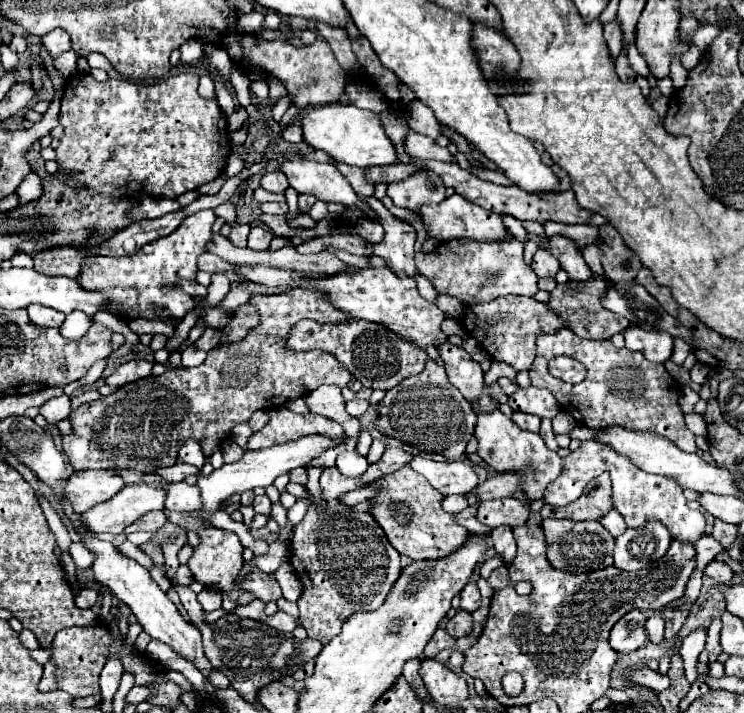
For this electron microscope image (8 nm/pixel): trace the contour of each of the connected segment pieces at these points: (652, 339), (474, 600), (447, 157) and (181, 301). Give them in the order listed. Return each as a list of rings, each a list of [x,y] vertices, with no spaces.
[[[634,325],[624,331],[624,339],[626,339],[626,349],[640,351],[646,355],[648,361],[654,361],[654,363],[668,361],[672,355],[672,347],[674,347],[672,335],[650,333],[650,331],[644,331]]]
[[[468,583],[462,593],[460,593],[460,609],[464,611],[476,611],[480,607],[480,591],[478,591],[478,585],[476,583]]]
[[[408,131],[406,135],[406,153],[414,159],[438,159],[446,163],[456,161],[456,157],[448,149],[440,147],[434,139],[420,135],[416,131]]]
[[[204,209],[204,211],[196,211],[194,215],[188,215],[180,227],[176,231],[172,231],[166,237],[160,237],[148,245],[144,245],[140,251],[126,255],[126,257],[90,257],[80,273],[80,285],[86,291],[100,291],[106,293],[106,309],[114,315],[120,315],[124,319],[136,319],[136,317],[144,317],[144,319],[156,319],[162,321],[162,317],[158,317],[158,309],[162,309],[164,313],[170,313],[170,317],[174,317],[174,321],[168,321],[168,325],[178,325],[180,319],[194,309],[194,301],[196,297],[184,293],[178,285],[180,279],[196,279],[198,273],[198,257],[206,251],[206,245],[212,239],[212,223],[214,223],[216,215],[212,209]]]

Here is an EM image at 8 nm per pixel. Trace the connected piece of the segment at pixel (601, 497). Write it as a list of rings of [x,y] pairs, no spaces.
[[[604,473],[586,485],[578,501],[564,507],[544,505],[540,515],[542,519],[556,517],[556,519],[574,519],[574,521],[600,521],[600,517],[604,517],[610,509],[614,509],[612,489],[610,489],[610,477]]]

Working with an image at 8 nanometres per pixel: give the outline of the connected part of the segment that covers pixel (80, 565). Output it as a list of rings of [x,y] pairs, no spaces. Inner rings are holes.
[[[72,541],[68,551],[70,551],[70,557],[72,557],[74,563],[76,563],[76,571],[78,571],[78,573],[90,569],[90,565],[92,565],[92,561],[94,561],[94,555],[92,555],[80,541]]]

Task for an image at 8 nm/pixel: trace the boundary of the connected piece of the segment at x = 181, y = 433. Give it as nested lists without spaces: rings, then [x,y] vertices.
[[[294,287],[280,295],[250,295],[250,301],[258,315],[260,325],[248,331],[248,335],[242,341],[236,343],[224,343],[220,347],[214,347],[208,351],[208,357],[198,367],[176,367],[172,371],[166,371],[158,377],[146,377],[134,383],[128,383],[124,387],[118,387],[108,397],[100,397],[98,401],[84,403],[78,409],[70,411],[70,423],[72,433],[62,435],[62,447],[70,461],[70,465],[76,471],[86,469],[136,469],[136,471],[154,471],[156,467],[170,467],[178,461],[178,449],[180,441],[194,437],[200,441],[202,451],[206,457],[212,455],[214,447],[220,445],[220,441],[230,437],[230,429],[236,423],[248,421],[256,409],[272,409],[280,407],[282,401],[298,399],[300,395],[308,395],[310,391],[318,389],[324,383],[334,383],[338,387],[346,387],[352,379],[350,371],[344,369],[344,365],[326,351],[302,351],[294,353],[284,349],[284,337],[288,335],[288,327],[292,327],[300,319],[314,319],[314,321],[334,321],[342,323],[346,321],[344,313],[336,309],[326,293],[318,289],[306,289],[306,287]]]

